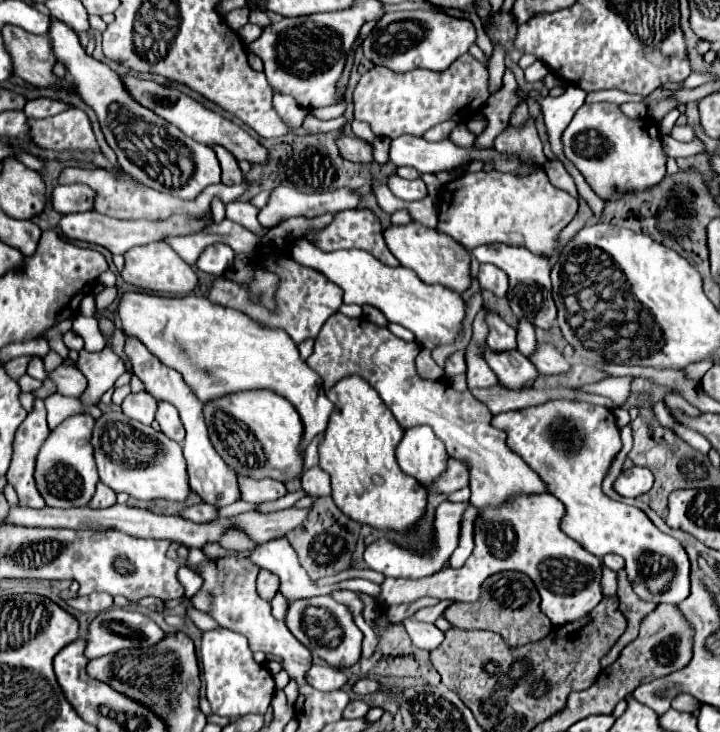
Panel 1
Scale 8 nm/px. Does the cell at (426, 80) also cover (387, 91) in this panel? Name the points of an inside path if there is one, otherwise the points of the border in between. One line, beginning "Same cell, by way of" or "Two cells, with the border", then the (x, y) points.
Same cell, by way of (407, 90)

